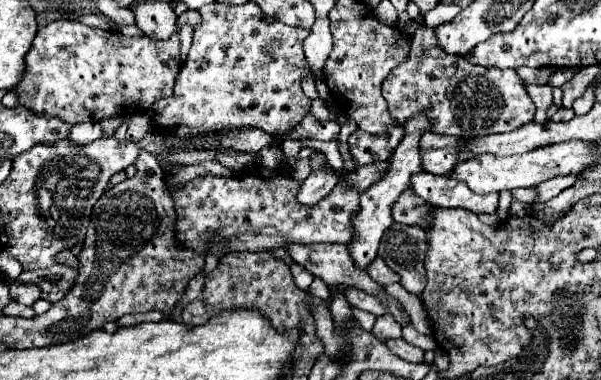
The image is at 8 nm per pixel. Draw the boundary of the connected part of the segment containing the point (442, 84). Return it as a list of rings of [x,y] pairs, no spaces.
[[[418,28],[412,34],[410,56],[388,74],[382,94],[388,102],[392,118],[398,122],[398,128],[384,134],[384,138],[376,142],[374,150],[380,150],[382,144],[398,144],[404,134],[402,122],[424,108],[430,110],[432,132],[464,138],[516,130],[518,126],[532,122],[536,110],[524,82],[514,70],[474,66],[462,56],[446,54],[436,46],[436,28]]]

